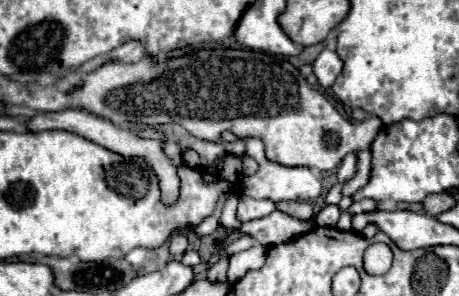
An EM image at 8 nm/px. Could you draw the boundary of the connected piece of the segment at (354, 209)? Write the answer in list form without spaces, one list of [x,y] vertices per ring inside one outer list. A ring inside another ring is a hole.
[[[372,199],[352,203],[352,207],[348,209],[348,213],[372,213],[372,211],[378,211],[378,203],[374,203]]]

